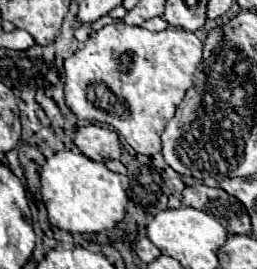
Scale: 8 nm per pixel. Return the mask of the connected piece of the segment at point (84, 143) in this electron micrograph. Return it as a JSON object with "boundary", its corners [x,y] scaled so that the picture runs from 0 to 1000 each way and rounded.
{"boundary":[[[335,465],[296,487],[288,539],[358,599],[420,599],[420,591],[467,591],[475,539],[459,524],[451,487],[397,472],[397,465]]]}

